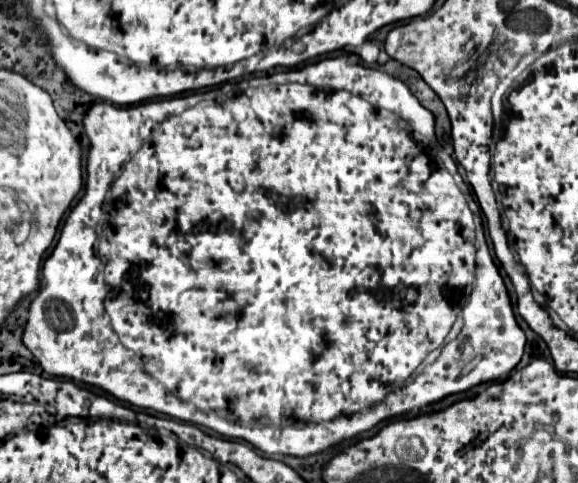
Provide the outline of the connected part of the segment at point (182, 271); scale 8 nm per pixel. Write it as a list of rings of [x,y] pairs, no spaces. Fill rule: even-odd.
[[[355,54],[324,57],[298,69],[226,82],[202,94],[190,93],[126,107],[97,102],[89,108],[83,122],[91,142],[85,196],[69,212],[59,242],[43,264],[43,288],[31,302],[29,322],[23,334],[25,346],[31,350],[43,372],[103,388],[117,400],[137,408],[155,410],[159,414],[207,426],[227,438],[251,442],[253,448],[268,457],[289,454],[305,458],[347,442],[387,418],[417,412],[445,396],[501,378],[519,364],[527,338],[515,320],[507,288],[485,242],[483,226],[477,226],[475,270],[473,212],[453,176],[437,156],[435,134],[421,134],[435,132],[435,116],[421,106],[401,80],[381,70],[365,68],[353,60],[359,58]],[[145,130],[153,130],[153,136],[137,134]],[[397,160],[399,166],[409,166],[413,160],[417,160],[419,166],[415,170],[397,168]]]

